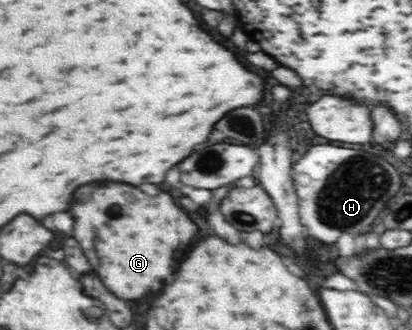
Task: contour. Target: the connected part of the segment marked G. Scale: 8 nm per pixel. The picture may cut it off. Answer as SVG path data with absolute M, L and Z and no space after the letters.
M95 183L81 191L87 199L73 213L75 237L97 275L119 299L135 301L151 295L171 275L175 257L183 255L199 235L195 219L187 217L185 209L167 193L149 197L141 189L123 183Z

